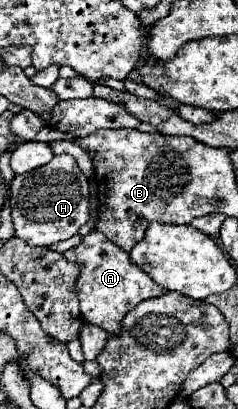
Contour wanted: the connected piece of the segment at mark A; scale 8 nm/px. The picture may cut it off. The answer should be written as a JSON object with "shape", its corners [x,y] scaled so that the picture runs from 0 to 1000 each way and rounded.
{"shape":[[[378,565],[345,579],[345,594],[286,609],[269,619],[286,638],[336,638],[345,663],[319,692],[319,716],[336,731],[336,760],[370,790],[395,790],[454,809],[462,819],[496,819],[513,800],[513,775],[563,756],[580,741],[697,721],[697,707],[655,697],[580,648],[546,643],[546,628],[521,609],[445,584],[445,575],[412,565]]]}

